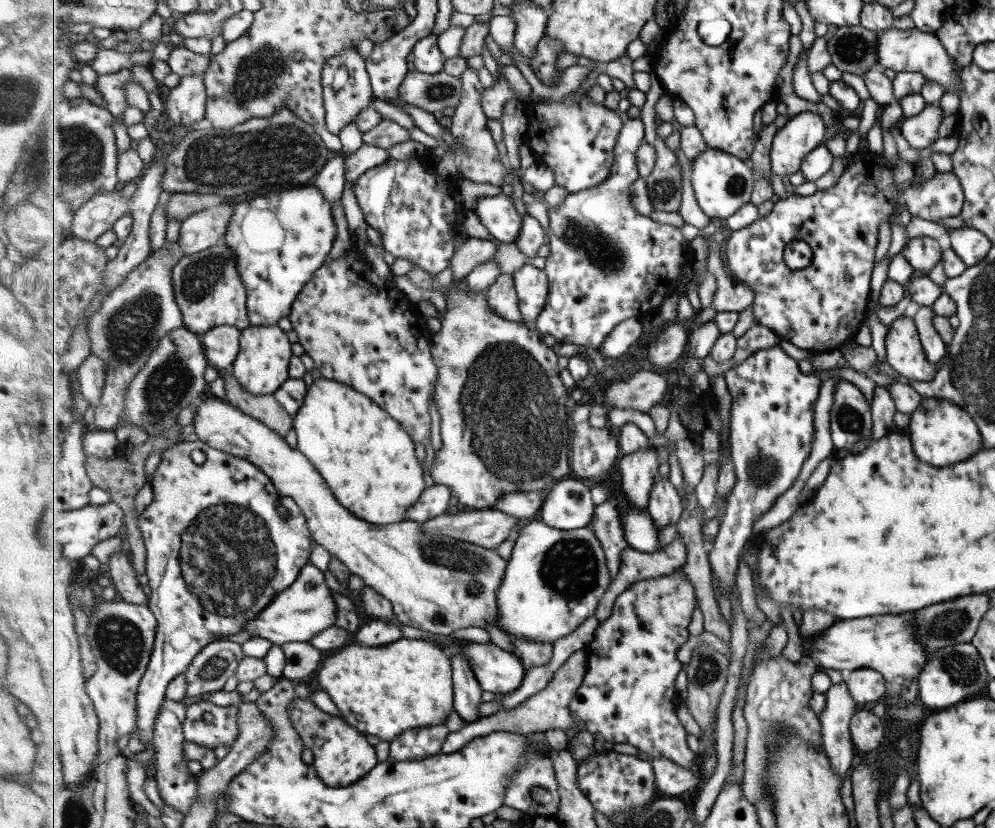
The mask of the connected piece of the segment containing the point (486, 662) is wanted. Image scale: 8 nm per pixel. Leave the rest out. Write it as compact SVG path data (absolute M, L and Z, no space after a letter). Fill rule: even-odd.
M461 640L446 649L451 657L460 652L466 656L482 689L487 692L508 695L517 691L525 680L527 672L520 657L491 642L478 644Z

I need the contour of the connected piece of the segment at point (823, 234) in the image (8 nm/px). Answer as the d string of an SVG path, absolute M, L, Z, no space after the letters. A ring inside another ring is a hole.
M855 152L831 188L815 191L811 196L793 194L776 202L773 212L759 217L744 230L733 231L728 237L725 256L727 272L746 282L755 291L753 316L755 324L771 327L781 339L809 352L821 352L841 346L851 338L859 322L864 320L867 298L869 298L869 274L873 268L873 252L877 244L877 227L888 222L900 206L904 206L911 217L923 218L937 223L941 218L958 215L964 196L957 176L953 172L939 172L927 180L911 181L905 189L898 191L893 184L892 168L871 152ZM793 240L804 240L811 246L811 264L801 270L793 270L783 261L784 252Z

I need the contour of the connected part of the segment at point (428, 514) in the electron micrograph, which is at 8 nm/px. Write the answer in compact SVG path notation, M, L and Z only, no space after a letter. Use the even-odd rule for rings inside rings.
M434 484L427 488L415 507L410 508L408 520L418 523L427 522L427 519L438 517L447 512L451 502L452 492L443 484Z

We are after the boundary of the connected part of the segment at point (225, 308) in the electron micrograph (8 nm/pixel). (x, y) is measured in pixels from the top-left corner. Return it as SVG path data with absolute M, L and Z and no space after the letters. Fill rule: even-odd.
M223 241L203 252L185 255L174 268L174 285L184 326L190 331L202 336L216 326L231 325L243 330L252 325L248 290L239 272L236 254Z

